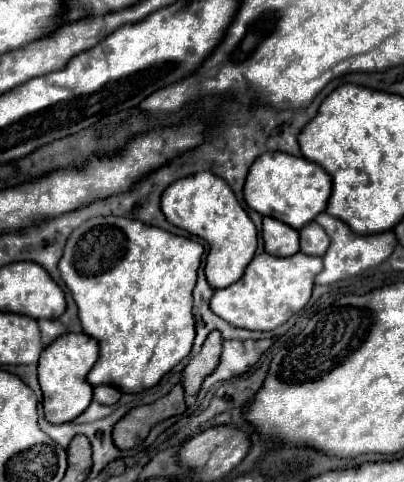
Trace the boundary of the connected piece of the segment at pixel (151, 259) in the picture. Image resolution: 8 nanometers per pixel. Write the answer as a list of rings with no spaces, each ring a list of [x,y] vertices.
[[[99,216],[99,218],[87,220],[85,224],[81,224],[79,228],[75,228],[71,232],[71,236],[69,236],[67,244],[65,244],[63,258],[59,260],[59,272],[61,272],[61,280],[71,290],[73,300],[75,300],[75,304],[79,308],[79,320],[81,320],[83,332],[99,342],[99,360],[97,360],[97,364],[93,366],[93,370],[87,376],[87,382],[91,386],[101,386],[101,384],[117,386],[117,390],[121,390],[123,394],[143,392],[147,388],[153,388],[173,366],[177,366],[191,352],[191,346],[193,346],[193,340],[195,340],[195,320],[193,320],[193,314],[191,314],[191,306],[193,306],[191,292],[193,292],[195,282],[197,282],[197,270],[199,270],[199,264],[201,264],[201,254],[203,254],[203,246],[199,242],[175,236],[175,234],[165,232],[161,228],[143,224],[139,220],[129,220],[129,218]]]

